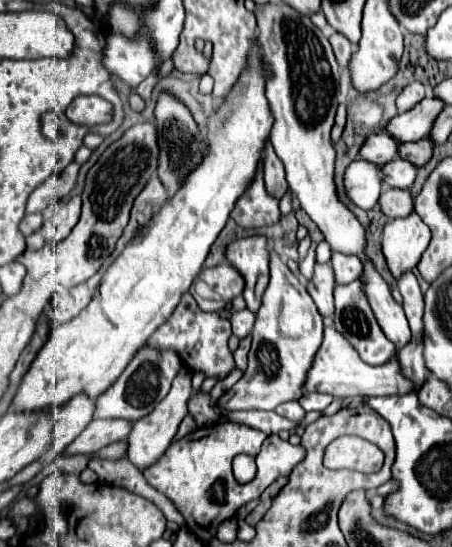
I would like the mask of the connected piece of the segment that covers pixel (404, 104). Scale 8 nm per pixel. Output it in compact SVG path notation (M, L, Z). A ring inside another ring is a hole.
M411 82L399 94L399 98L397 98L397 110L399 112L407 112L407 110L411 110L411 106L415 106L417 102L421 102L425 96L427 96L427 88L421 82Z

